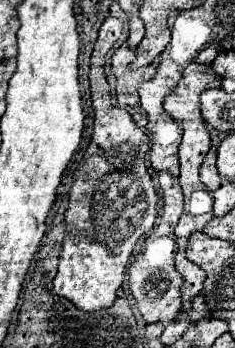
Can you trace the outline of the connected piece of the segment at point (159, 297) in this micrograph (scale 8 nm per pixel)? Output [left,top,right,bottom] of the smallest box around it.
[129,173,183,323]

